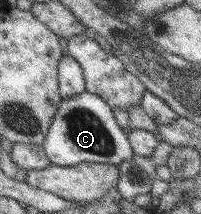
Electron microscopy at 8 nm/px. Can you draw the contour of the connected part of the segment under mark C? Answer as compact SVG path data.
M86 91L63 99L42 144L43 152L50 163L70 167L80 163L120 165L130 161L134 152L127 137L127 130L118 126L113 111L103 98Z

